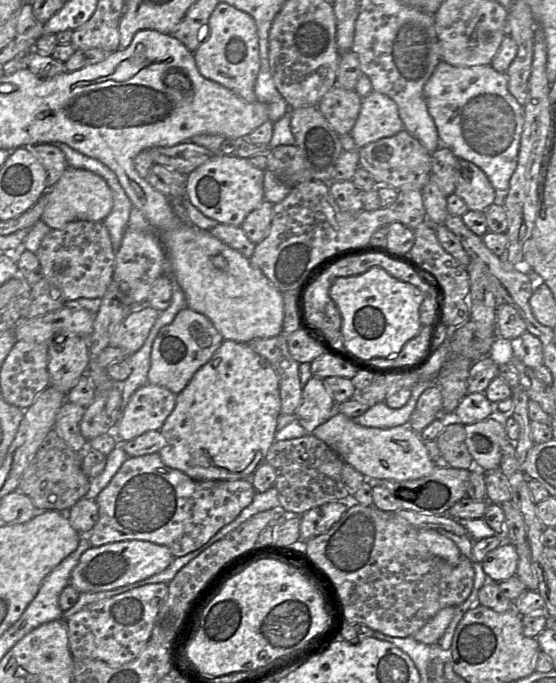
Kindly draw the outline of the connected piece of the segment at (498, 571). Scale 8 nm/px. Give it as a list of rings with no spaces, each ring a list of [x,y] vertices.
[[[504,541],[487,553],[481,564],[488,580],[501,582],[516,575],[518,560],[516,547]]]

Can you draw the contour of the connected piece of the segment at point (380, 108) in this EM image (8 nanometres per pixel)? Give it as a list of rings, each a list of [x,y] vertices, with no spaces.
[[[371,91],[362,98],[357,121],[350,135],[358,148],[404,129],[397,104],[385,94]]]

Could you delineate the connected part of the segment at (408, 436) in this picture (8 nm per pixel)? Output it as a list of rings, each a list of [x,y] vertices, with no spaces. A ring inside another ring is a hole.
[[[336,412],[316,427],[312,435],[325,442],[344,463],[352,465],[368,480],[415,480],[431,474],[436,467],[420,433],[412,430],[409,425],[385,429],[365,427]]]

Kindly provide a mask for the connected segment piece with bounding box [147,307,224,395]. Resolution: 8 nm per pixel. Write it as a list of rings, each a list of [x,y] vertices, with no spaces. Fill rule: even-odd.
[[[188,307],[183,308],[155,338],[147,381],[149,384],[165,387],[175,395],[190,382],[193,375],[206,364],[223,343],[224,338],[205,315]]]

